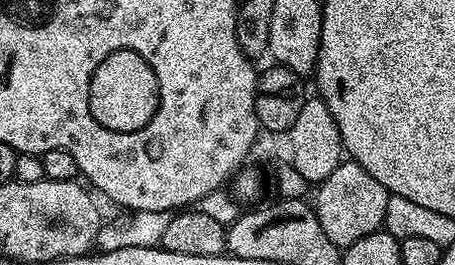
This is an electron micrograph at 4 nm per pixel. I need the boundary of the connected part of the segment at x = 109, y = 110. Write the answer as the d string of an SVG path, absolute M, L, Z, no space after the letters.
M122 49L110 53L91 73L89 109L97 123L114 133L132 133L151 122L159 107L159 84L147 60Z

